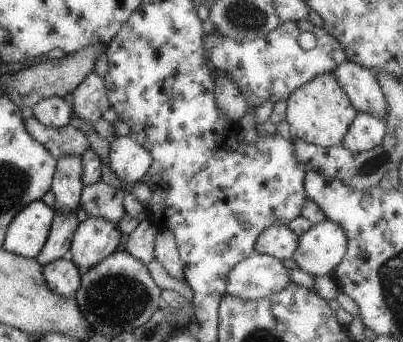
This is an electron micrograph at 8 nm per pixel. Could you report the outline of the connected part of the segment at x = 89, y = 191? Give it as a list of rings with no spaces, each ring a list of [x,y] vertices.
[[[102,181],[84,186],[80,196],[80,209],[83,217],[101,217],[115,225],[125,217],[123,207],[125,192]]]

